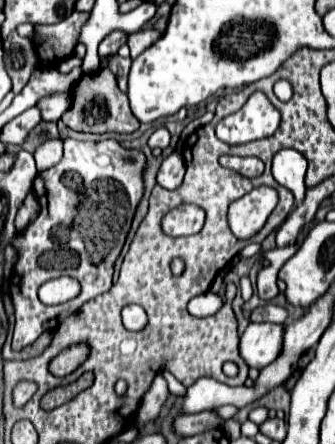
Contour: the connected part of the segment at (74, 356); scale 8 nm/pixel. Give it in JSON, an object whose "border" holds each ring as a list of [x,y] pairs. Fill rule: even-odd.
{"border":[[[86,343],[72,345],[69,348],[63,350],[61,353],[61,363],[63,363],[63,371],[65,376],[69,373],[73,373],[87,357],[89,357],[89,347]]]}

